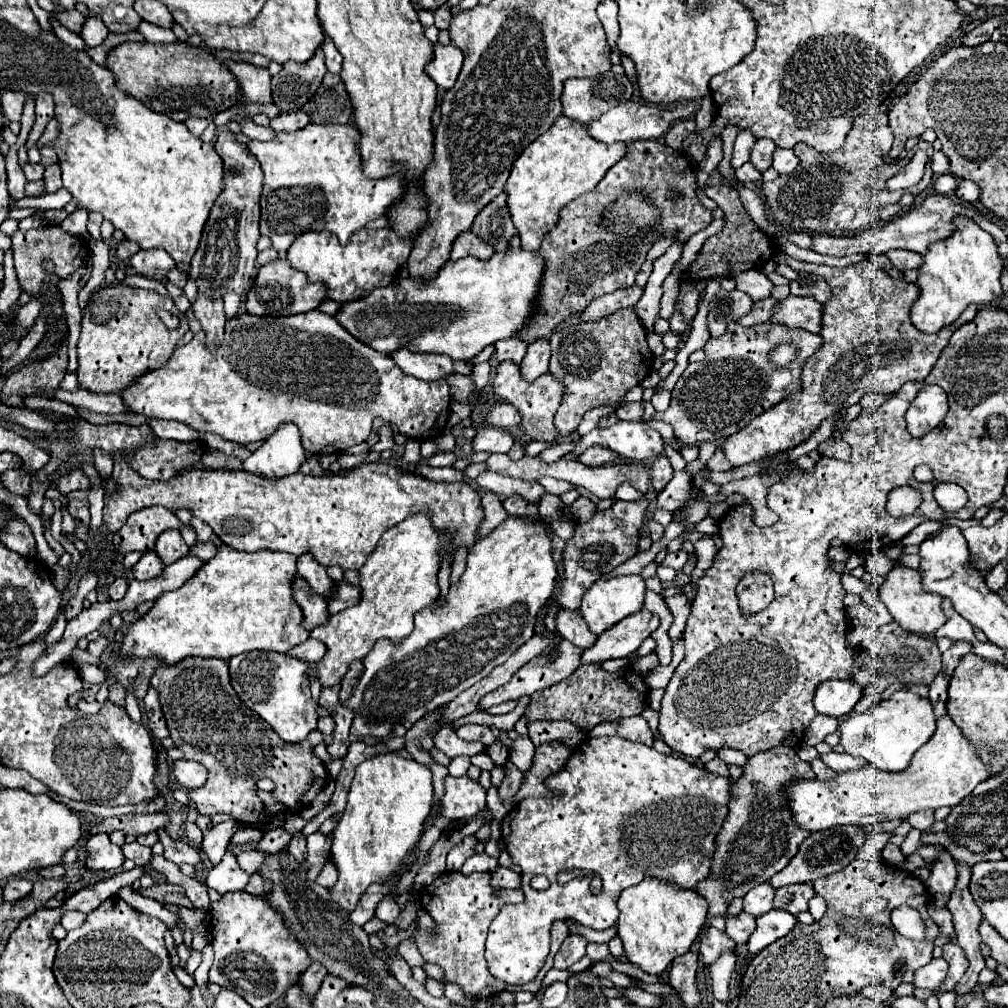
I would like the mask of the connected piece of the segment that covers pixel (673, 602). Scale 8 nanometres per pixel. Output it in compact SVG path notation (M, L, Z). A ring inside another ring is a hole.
M679 593L679 595L675 595L675 597L665 597L665 603L667 603L667 607L669 607L671 613L673 613L673 625L671 625L671 629L669 629L669 637L675 641L675 639L681 637L683 631L685 631L685 621L687 621L687 617L689 617L689 613L691 613L689 599L687 599L683 593Z

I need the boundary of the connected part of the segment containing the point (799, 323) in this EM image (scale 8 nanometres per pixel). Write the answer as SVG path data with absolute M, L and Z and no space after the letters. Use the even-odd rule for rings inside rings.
M789 295L775 305L769 323L805 329L809 333L821 331L821 305L811 297Z

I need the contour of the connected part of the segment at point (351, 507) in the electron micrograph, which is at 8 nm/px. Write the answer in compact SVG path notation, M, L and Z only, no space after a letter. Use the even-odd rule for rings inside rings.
M117 451L113 455L115 463L113 463L111 479L115 481L117 491L113 495L105 495L105 507L103 507L103 521L107 529L113 533L123 527L123 523L133 511L153 507L153 505L163 505L173 513L177 513L179 509L189 509L195 517L199 517L213 529L213 533L221 539L221 543L237 551L271 549L271 551L285 551L297 557L311 553L313 559L317 559L323 567L337 565L341 569L361 569L367 557L371 555L371 551L375 551L381 535L411 515L417 515L423 511L431 513L433 523L441 533L441 557L445 555L443 549L447 547L449 535L453 535L455 539L451 555L455 555L455 549L459 545L471 547L477 537L477 527L483 519L481 497L467 483L433 483L409 471L401 473L397 467L389 463L361 463L351 471L341 471L337 475L327 473L321 477L295 473L277 481L251 475L247 471L193 467L191 471L183 471L183 475L175 475L175 479L169 479L169 481L147 481L127 463L129 453L133 451Z

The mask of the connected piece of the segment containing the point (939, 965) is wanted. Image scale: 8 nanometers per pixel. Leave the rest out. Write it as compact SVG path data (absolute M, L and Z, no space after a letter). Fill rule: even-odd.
M933 959L931 963L927 963L919 971L915 971L913 985L935 991L941 985L941 981L945 979L945 975L947 975L947 963L943 959Z

